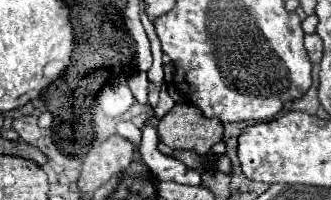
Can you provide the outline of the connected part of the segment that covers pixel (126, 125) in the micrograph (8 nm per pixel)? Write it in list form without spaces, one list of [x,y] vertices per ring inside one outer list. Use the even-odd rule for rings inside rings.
[[[119,122],[117,124],[117,134],[131,140],[135,146],[139,146],[139,142],[141,142],[141,130],[133,122]]]

